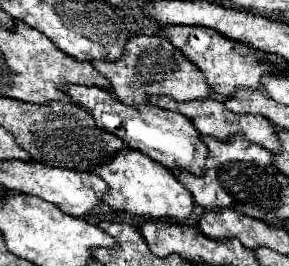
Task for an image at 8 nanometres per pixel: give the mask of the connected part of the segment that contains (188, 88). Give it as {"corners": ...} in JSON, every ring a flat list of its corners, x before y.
{"corners":[[135,36,125,44,125,54,117,62,91,62,101,76,109,80,107,92,113,92,117,100,129,106,147,104,147,96,165,94,175,98,177,102,185,100,201,100,207,98,211,88,205,82,201,70,191,64,185,66,185,56,171,46,169,40,159,36]]}

